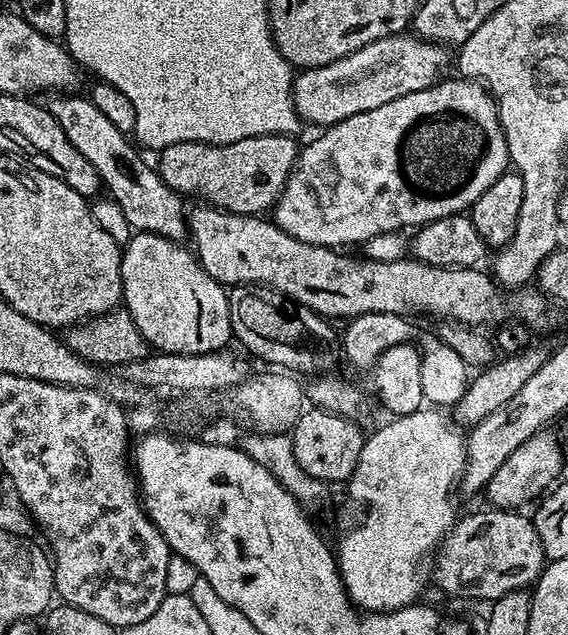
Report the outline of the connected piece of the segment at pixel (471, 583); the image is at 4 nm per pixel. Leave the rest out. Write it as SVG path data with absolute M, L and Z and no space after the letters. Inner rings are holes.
M493 507L487 510L487 513L470 513L455 520L454 528L443 537L436 550L432 561L432 581L454 597L479 597L486 603L493 603L510 592L529 590L546 568L548 558L533 520L527 514L525 517L525 512Z

